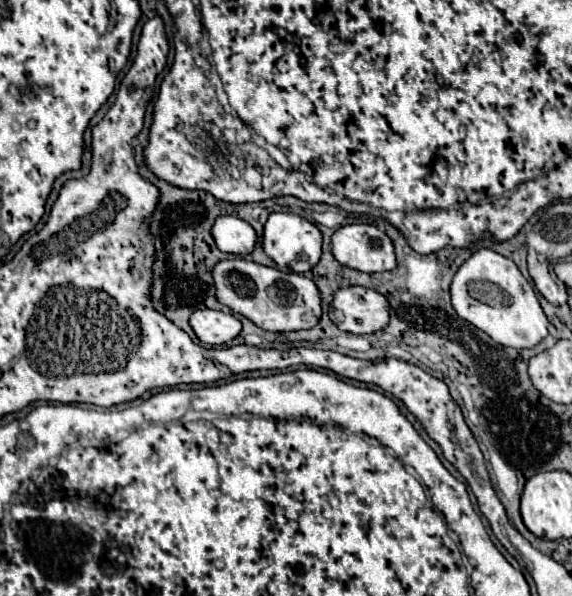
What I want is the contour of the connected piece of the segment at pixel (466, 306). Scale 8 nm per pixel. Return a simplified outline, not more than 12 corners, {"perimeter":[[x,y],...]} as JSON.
{"perimeter":[[475,251],[449,293],[457,317],[503,347],[547,337],[511,259]]}

